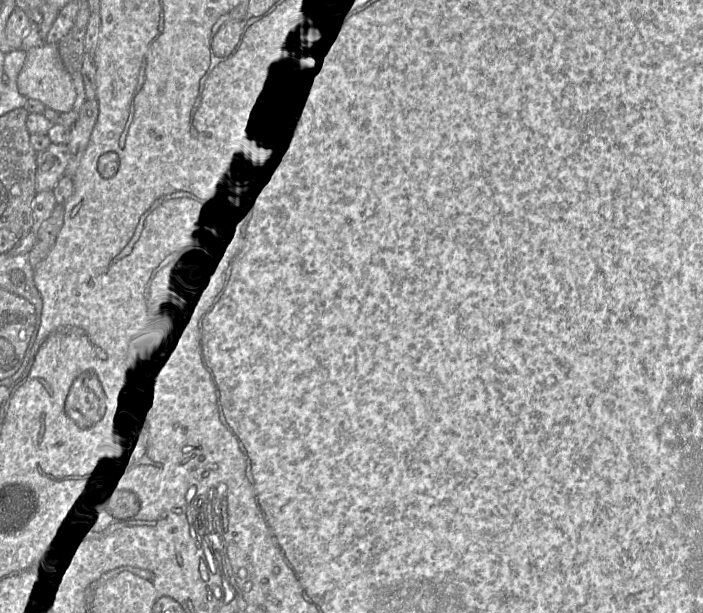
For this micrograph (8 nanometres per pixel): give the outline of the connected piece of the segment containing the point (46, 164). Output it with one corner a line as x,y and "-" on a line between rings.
51,143
36,156
36,192
53,191
64,176
69,163
70,150
66,144

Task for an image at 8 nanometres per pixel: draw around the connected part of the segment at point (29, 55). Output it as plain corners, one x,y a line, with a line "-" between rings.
44,43
26,52
26,60
19,73
17,87
19,93
25,98
39,100
57,112
71,111
76,99
75,87
62,62
56,44

